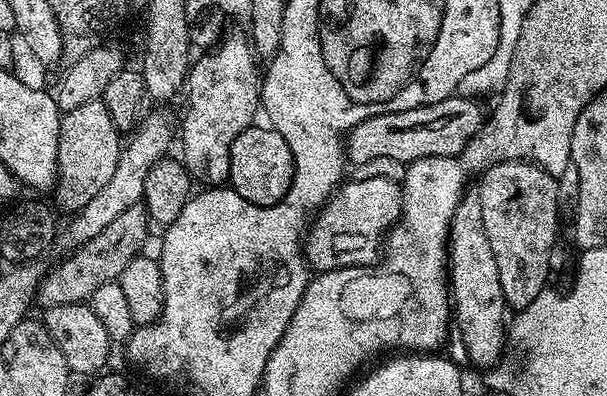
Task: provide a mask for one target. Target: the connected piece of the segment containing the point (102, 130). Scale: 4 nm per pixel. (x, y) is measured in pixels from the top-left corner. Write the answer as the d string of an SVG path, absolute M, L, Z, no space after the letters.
M101 98L63 112L58 133L55 206L61 212L75 213L81 211L93 197L98 197L98 193L102 193L102 185L106 185L106 181L114 177L114 169L118 169L121 146L121 132L116 130Z

